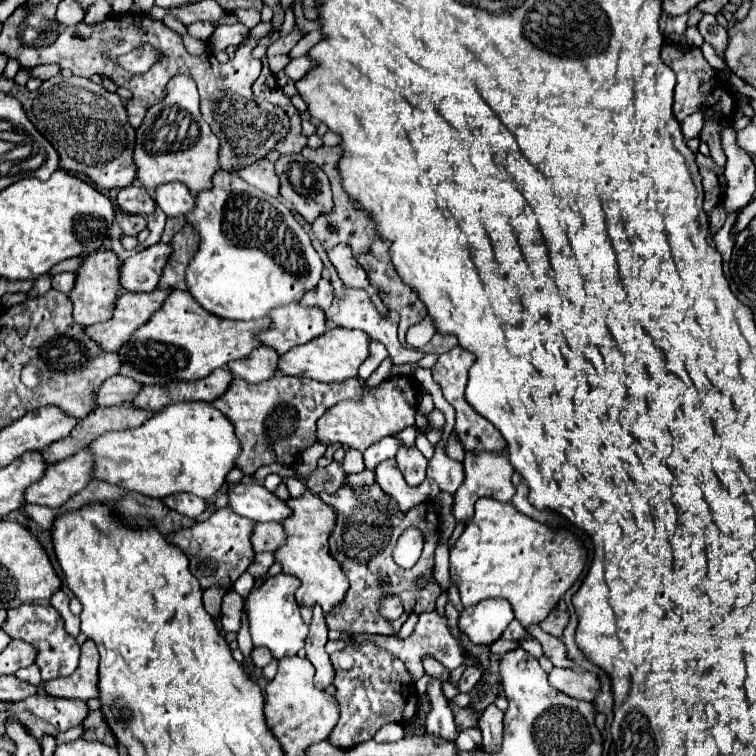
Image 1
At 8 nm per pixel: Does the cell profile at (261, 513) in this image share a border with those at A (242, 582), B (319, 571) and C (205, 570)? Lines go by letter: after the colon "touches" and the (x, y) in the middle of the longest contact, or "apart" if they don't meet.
A: apart
B: touches (290, 509)
C: touches (241, 515)

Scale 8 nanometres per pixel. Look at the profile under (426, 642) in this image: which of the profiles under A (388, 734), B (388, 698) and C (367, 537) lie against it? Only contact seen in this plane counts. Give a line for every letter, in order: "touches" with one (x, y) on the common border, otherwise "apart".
A: apart
B: touches (381, 648)
C: touches (369, 634)

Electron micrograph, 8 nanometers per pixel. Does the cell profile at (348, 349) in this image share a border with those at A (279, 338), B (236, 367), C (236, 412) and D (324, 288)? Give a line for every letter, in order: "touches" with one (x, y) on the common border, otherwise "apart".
A: touches (307, 341)
B: touches (277, 363)
C: touches (315, 379)
D: apart

